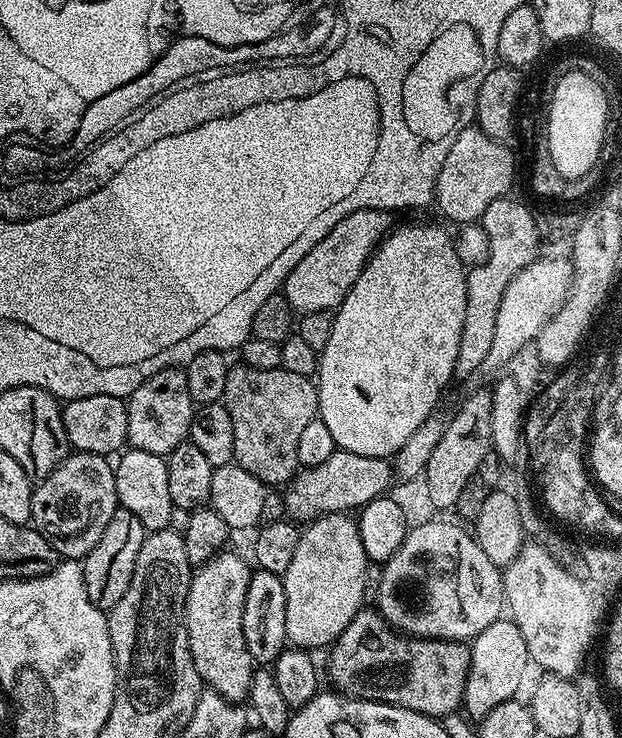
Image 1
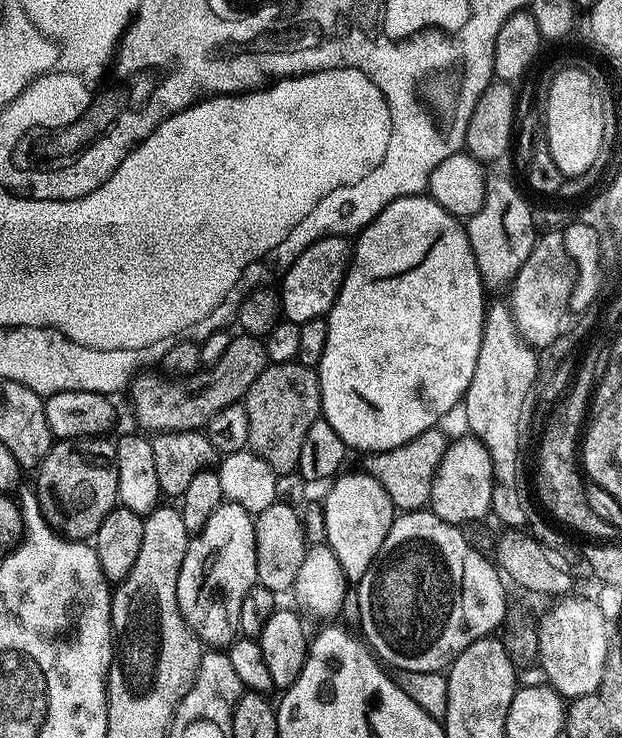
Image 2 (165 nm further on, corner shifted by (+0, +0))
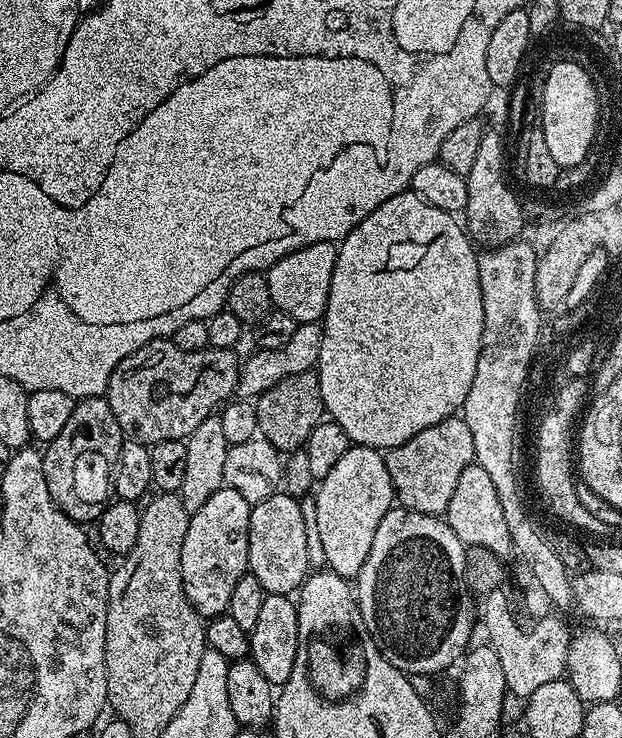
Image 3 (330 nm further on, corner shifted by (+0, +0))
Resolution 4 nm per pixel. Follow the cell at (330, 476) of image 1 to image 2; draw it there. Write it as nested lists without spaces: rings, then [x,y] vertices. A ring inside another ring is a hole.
[[[439,427],[431,428],[394,450],[373,452],[363,457],[363,471],[384,487],[393,506],[400,512],[423,509],[432,499],[432,483],[442,462],[442,454],[446,454],[450,443],[449,437],[444,437],[440,431]]]

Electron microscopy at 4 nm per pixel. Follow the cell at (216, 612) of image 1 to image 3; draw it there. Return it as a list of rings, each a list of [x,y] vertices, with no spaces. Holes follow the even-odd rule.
[[[225,486],[217,490],[200,509],[189,515],[186,538],[182,538],[180,573],[186,598],[202,618],[225,615],[230,606],[230,598],[234,595],[234,586],[238,586],[238,578],[242,578],[248,572],[248,531],[251,513],[252,505],[246,502],[246,498],[242,498],[238,490]]]

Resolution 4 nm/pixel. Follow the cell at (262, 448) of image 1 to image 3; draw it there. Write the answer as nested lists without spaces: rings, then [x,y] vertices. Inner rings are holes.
[[[315,371],[294,374],[290,378],[282,378],[270,390],[266,390],[256,401],[259,435],[268,440],[282,454],[293,453],[303,449],[304,443],[310,438],[310,430],[325,419],[320,377]]]

